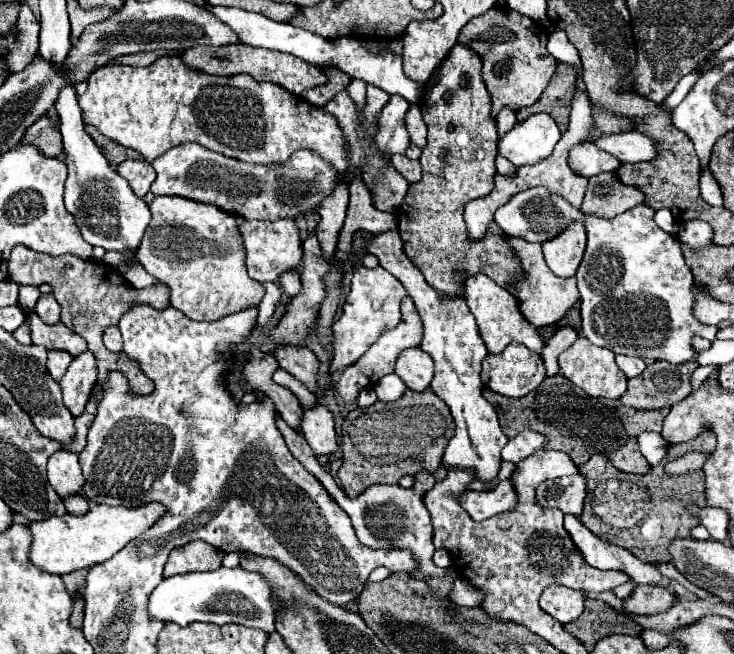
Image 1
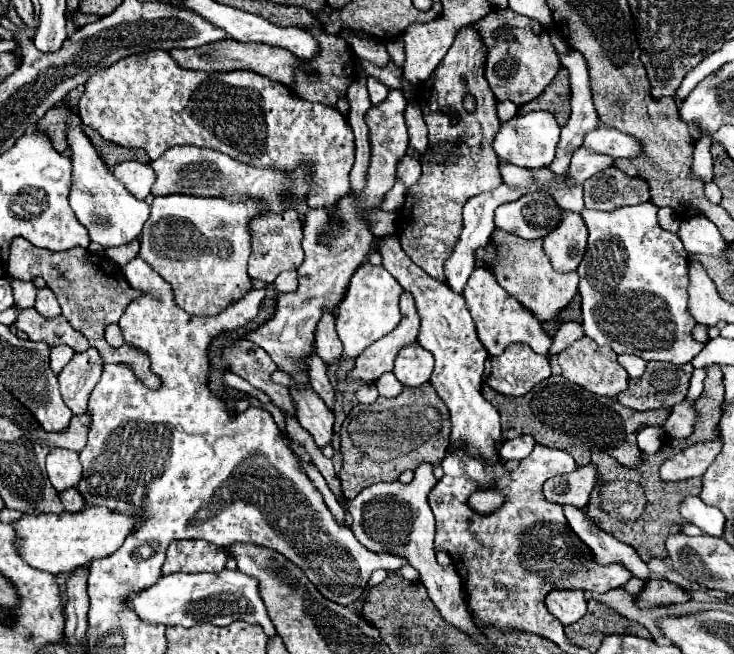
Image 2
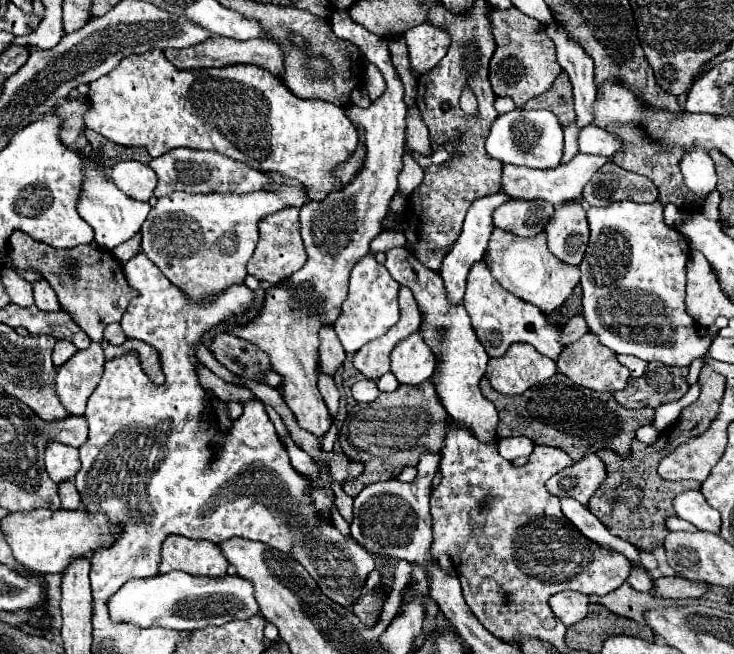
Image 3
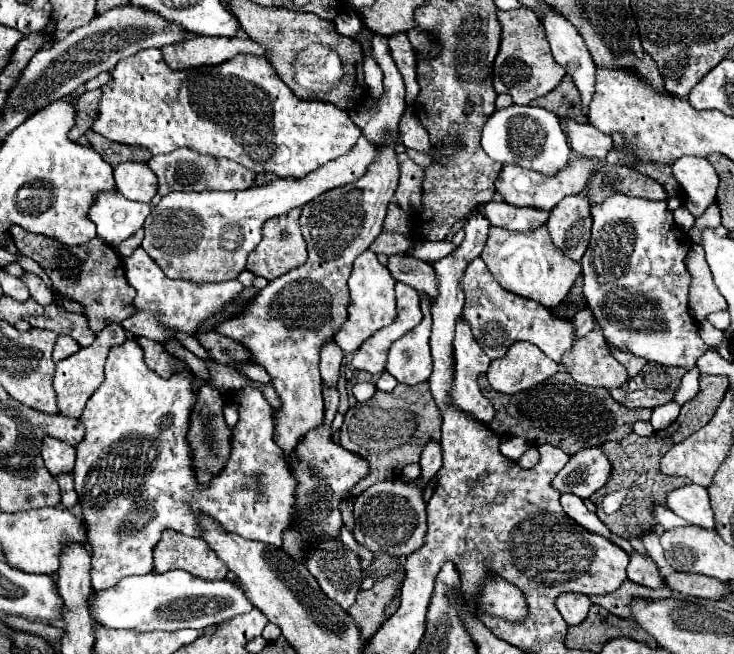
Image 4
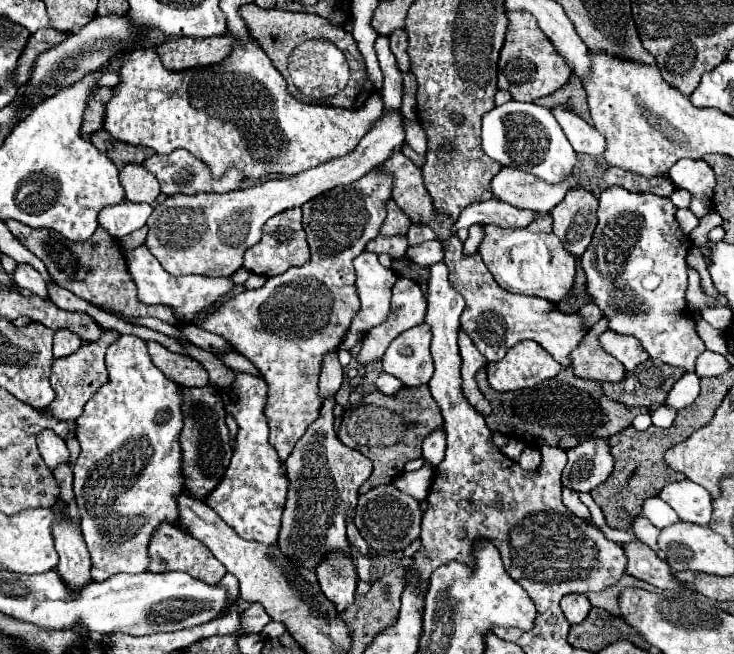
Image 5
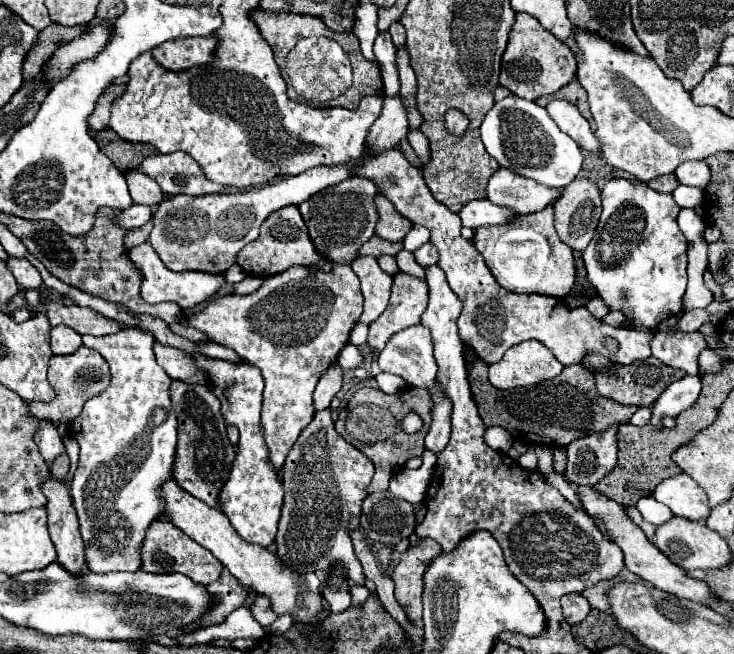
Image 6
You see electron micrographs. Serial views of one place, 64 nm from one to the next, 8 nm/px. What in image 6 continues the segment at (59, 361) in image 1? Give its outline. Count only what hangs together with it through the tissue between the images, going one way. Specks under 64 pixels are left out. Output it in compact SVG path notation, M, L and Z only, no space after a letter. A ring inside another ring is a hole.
M56 326L56 328L52 328L50 344L52 344L52 352L56 356L66 356L66 354L76 352L82 346L82 336L76 334L68 326Z

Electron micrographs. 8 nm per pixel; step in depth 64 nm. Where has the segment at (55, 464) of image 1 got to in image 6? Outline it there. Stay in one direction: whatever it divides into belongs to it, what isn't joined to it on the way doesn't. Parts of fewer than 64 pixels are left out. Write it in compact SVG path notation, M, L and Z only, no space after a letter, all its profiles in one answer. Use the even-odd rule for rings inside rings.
M42 420L40 428L36 430L36 444L40 448L42 458L52 464L56 460L56 456L60 456L64 452L64 444L62 438L56 432L56 426L48 420Z

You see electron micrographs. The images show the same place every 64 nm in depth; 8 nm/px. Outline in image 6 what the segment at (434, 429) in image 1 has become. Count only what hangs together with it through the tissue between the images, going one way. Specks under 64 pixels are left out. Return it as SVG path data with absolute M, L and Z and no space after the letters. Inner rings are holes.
M362 388L356 392L356 396L352 396L352 400L346 406L340 408L336 432L346 442L354 444L360 452L364 452L376 466L376 474L374 474L372 482L368 484L370 492L388 488L388 482L398 466L402 470L406 460L410 460L414 456L422 456L424 436L428 434L428 428L432 424L432 408L434 408L434 404L432 404L430 392L426 388L404 388L396 394L384 394L382 390ZM410 412L418 414L424 422L422 430L418 430L416 434L406 434L400 426L404 416Z

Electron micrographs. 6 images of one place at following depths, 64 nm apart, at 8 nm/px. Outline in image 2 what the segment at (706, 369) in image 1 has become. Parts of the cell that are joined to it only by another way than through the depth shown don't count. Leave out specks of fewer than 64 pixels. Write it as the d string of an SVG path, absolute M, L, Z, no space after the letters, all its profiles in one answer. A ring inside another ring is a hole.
M700 368L700 370L694 370L692 374L692 380L690 380L690 392L688 392L688 400L698 400L700 394L702 394L702 382L706 378L706 368Z

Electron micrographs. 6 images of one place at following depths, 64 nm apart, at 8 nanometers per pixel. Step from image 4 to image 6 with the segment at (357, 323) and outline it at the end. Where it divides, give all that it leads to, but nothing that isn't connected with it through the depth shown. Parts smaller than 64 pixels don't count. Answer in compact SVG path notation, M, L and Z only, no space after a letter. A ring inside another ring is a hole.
M374 256L356 258L352 262L352 269L360 278L360 290L364 296L364 312L358 322L372 324L386 310L394 280L378 266Z

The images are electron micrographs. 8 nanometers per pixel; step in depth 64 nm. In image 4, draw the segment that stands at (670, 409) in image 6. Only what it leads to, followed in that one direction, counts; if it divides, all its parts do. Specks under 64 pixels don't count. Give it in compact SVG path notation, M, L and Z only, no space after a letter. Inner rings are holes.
M694 366L692 370L688 370L688 372L684 374L682 384L680 384L680 390L676 392L676 398L674 398L674 400L676 400L678 404L684 404L684 402L692 400L696 392L698 392L698 368Z

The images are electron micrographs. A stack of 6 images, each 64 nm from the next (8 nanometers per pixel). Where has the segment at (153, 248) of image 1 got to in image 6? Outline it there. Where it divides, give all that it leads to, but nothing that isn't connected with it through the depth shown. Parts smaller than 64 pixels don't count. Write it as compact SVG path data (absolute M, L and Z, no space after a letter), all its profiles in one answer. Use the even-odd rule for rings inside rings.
M400 96L384 98L382 114L372 124L368 132L368 154L380 154L400 144L408 134L408 120L406 120L406 108L400 100ZM354 162L316 166L296 176L286 176L278 182L270 182L262 188L252 188L244 192L222 192L204 196L168 196L158 204L150 232L150 246L156 250L160 260L174 272L196 270L208 274L224 274L232 264L236 264L238 252L254 242L260 234L262 222L276 210L284 206L300 206L316 192L344 182L354 176Z

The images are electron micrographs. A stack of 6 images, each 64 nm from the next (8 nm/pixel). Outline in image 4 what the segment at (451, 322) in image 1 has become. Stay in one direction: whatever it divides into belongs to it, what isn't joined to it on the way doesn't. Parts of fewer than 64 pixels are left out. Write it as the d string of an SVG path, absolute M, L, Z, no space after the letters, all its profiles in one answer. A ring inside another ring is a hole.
M392 254L388 256L388 270L396 282L412 286L420 298L426 296L432 302L438 296L438 280L432 264L408 254ZM462 316L458 318L456 334L454 334L452 346L454 346L454 384L452 384L452 388L448 390L448 396L450 396L448 402L450 402L454 408L458 408L460 412L464 412L464 414L468 414L468 416L480 420L482 424L490 424L490 422L494 420L494 408L492 408L492 404L482 396L482 392L480 392L480 388L478 388L478 376L488 370L490 358L484 354L484 350L480 348L480 344L474 340L472 330L470 330L468 322L464 322Z

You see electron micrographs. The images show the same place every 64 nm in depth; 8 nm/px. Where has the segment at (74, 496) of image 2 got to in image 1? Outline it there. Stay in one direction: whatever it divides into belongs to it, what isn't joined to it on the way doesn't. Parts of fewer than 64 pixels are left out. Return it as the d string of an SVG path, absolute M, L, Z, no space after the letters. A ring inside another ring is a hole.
M82 496L64 498L64 504L66 504L68 514L72 514L72 516L84 516L88 512L88 502Z

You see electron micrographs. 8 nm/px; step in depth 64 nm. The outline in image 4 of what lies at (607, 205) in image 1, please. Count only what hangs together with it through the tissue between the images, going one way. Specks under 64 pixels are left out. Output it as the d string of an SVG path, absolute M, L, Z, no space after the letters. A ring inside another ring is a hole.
M604 164L598 168L594 178L588 184L588 200L592 204L604 202L610 194L626 194L646 200L666 200L664 186L656 184L652 178L628 168L628 166L610 166Z

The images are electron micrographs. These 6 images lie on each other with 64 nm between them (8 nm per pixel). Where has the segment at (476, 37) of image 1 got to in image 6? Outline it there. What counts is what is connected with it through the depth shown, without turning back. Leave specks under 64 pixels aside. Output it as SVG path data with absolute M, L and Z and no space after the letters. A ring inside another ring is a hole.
M516 12L516 22L508 36L508 46L502 54L502 70L500 70L500 86L508 88L512 94L524 100L538 100L540 96L548 96L566 86L572 78L576 78L576 60L566 46L560 46L548 30L536 22L534 16Z

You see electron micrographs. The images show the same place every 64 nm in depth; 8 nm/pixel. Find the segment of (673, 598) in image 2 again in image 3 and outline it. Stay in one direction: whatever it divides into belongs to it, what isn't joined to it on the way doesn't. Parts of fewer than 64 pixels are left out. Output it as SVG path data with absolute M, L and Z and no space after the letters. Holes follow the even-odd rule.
M658 578L652 592L658 598L700 598L706 592L706 584L688 582L684 578Z

